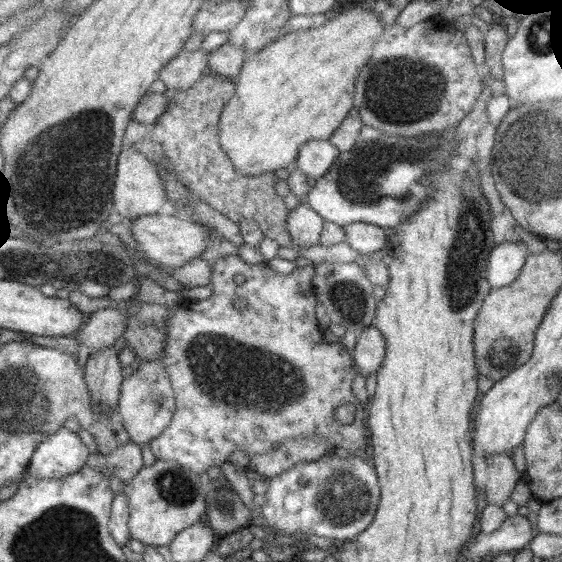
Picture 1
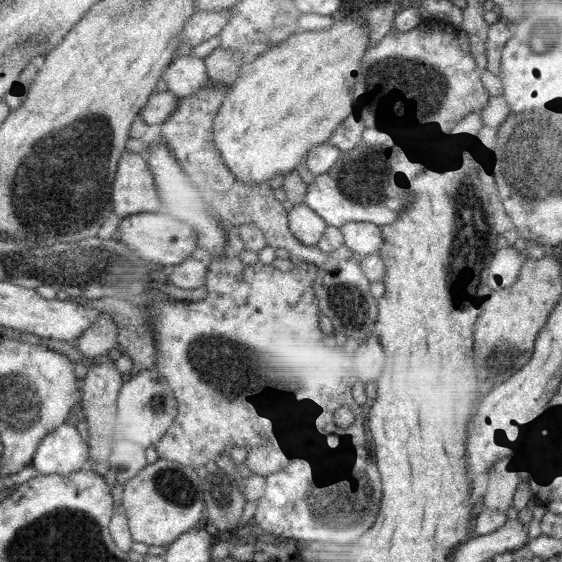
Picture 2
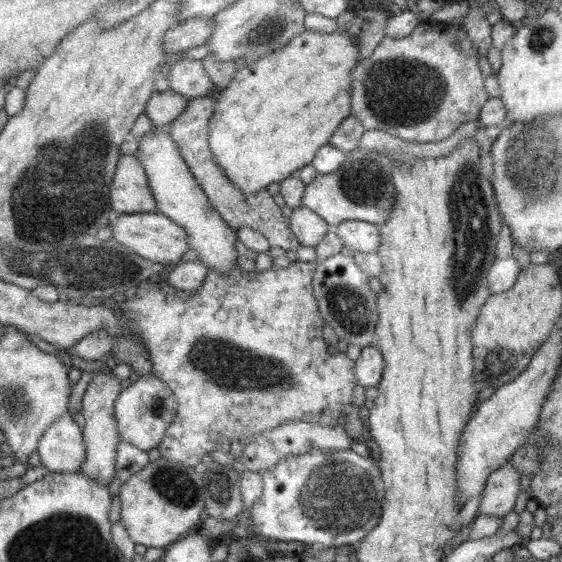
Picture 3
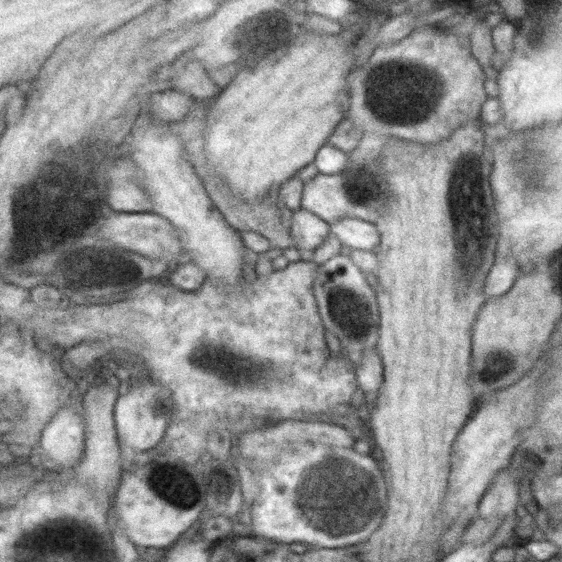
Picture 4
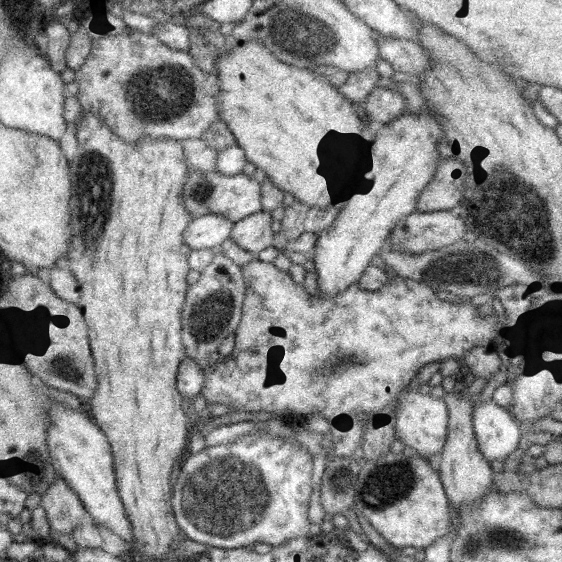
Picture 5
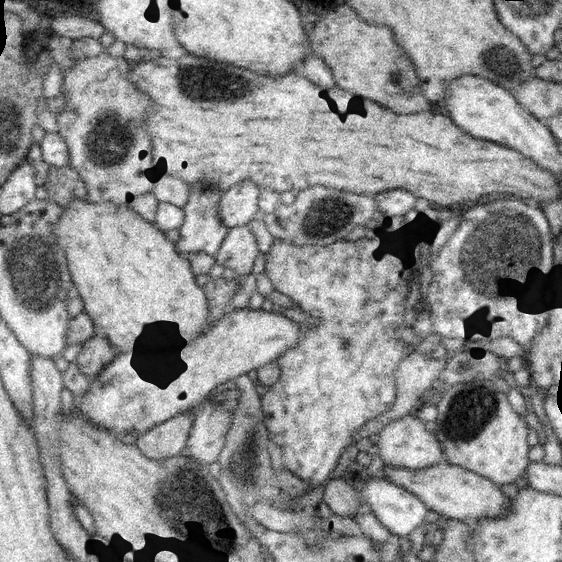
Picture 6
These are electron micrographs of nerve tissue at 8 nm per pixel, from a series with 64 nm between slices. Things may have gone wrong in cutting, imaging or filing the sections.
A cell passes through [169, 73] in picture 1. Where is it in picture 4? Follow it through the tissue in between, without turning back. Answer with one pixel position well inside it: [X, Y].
[191, 78]

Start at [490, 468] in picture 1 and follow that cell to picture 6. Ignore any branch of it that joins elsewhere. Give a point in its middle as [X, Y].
[542, 98]

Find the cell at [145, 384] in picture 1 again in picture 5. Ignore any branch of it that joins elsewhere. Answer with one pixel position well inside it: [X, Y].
[421, 421]

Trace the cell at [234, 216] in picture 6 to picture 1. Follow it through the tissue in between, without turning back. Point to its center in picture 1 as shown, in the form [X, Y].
[365, 238]

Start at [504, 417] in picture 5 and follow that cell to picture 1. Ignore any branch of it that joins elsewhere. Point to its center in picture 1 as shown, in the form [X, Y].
[63, 453]

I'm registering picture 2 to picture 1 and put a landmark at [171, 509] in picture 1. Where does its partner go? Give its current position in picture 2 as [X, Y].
[171, 509]

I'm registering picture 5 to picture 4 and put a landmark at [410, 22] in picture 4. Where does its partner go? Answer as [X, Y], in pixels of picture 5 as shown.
[151, 22]

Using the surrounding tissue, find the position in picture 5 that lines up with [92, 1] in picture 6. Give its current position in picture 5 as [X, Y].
[27, 58]

